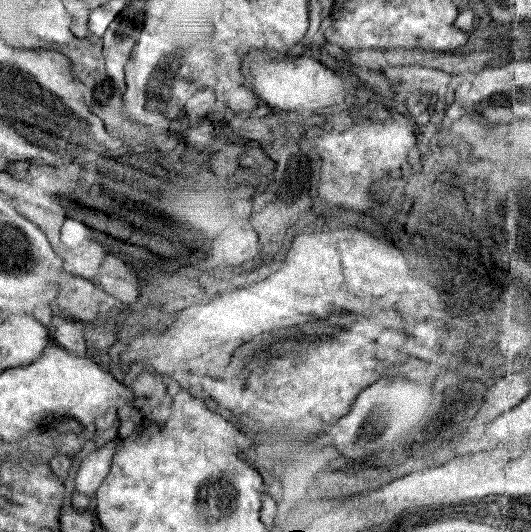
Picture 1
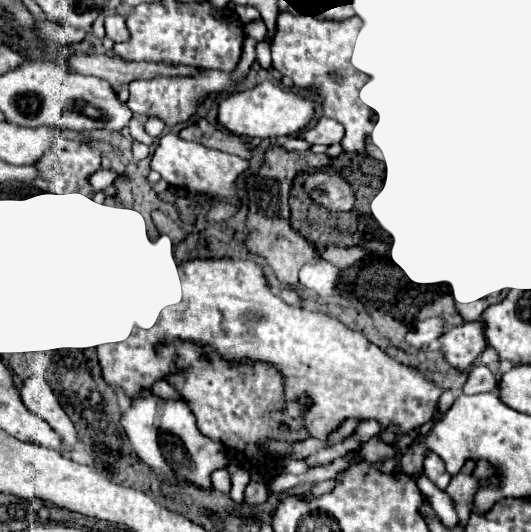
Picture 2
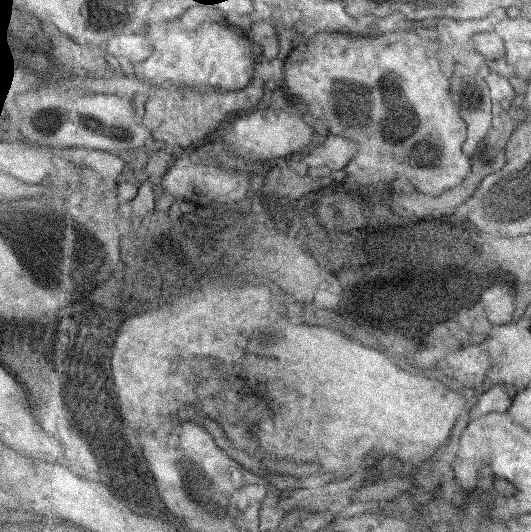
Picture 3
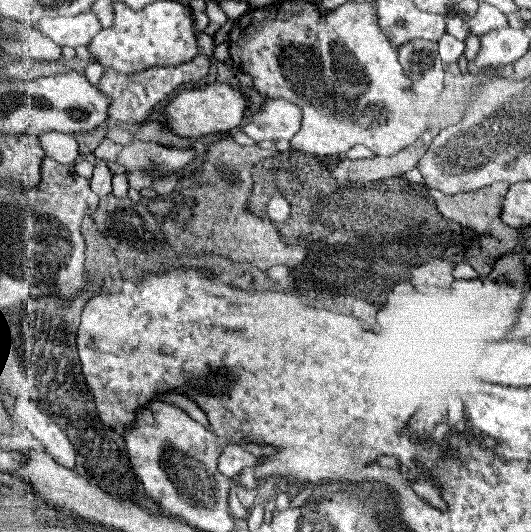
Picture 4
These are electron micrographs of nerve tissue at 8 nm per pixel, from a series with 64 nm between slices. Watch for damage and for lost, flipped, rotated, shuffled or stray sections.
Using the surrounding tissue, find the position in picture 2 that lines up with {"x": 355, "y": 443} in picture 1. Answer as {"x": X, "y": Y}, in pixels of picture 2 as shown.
{"x": 187, "y": 460}

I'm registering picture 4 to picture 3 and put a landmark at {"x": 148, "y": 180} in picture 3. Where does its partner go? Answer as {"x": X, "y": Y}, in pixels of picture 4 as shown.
{"x": 104, "y": 158}

